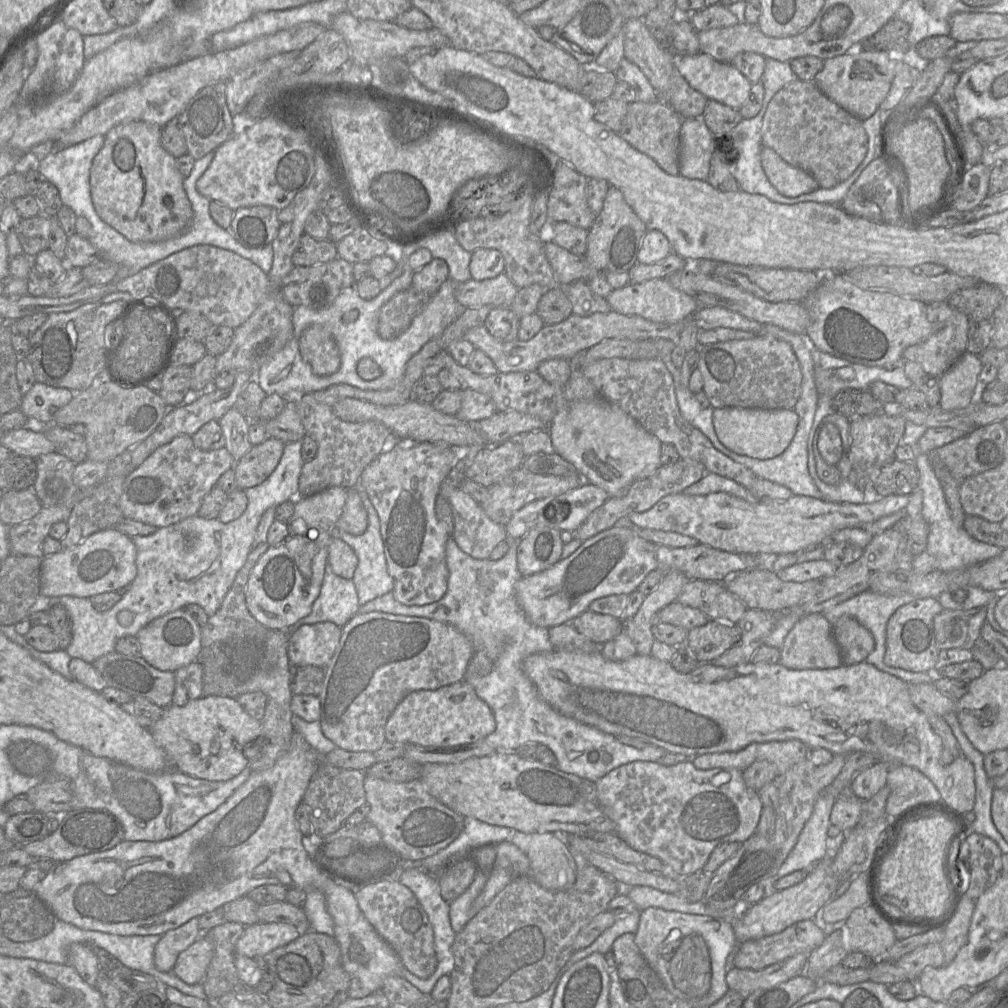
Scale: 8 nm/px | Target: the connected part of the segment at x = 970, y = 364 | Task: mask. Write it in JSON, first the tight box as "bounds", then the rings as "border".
{"bounds":[939,352,983,411],"border":[[[965,352],[939,377],[940,407],[950,411],[969,406],[977,398],[978,377],[983,367],[979,356]]]}

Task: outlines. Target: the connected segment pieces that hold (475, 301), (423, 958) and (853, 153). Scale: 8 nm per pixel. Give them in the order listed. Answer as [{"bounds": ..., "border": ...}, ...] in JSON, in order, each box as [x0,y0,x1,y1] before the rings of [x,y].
[{"bounds":[455,274,519,308],"border":[[[505,274],[482,281],[470,279],[457,285],[455,297],[464,308],[491,305],[510,307],[519,288]]]},{"bounds":[354,878,436,979],"border":[[[395,878],[383,880],[354,891],[357,904],[379,936],[395,951],[403,967],[421,979],[429,978],[436,970],[433,928],[413,892]]]},{"bounds":[762,80,868,188],"border":[[[795,80],[770,100],[763,116],[762,147],[773,149],[788,164],[810,173],[821,188],[849,178],[868,150],[862,121],[829,99],[813,81]]]}]

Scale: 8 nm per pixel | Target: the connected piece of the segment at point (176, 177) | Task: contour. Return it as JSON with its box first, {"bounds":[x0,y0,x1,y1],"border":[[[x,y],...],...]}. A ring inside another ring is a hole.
{"bounds":[89,121,193,243],"border":[[[129,121],[116,125],[105,134],[104,144],[94,157],[90,169],[89,182],[91,199],[97,215],[107,225],[115,229],[129,241],[135,243],[158,242],[173,238],[184,232],[191,225],[193,220],[192,205],[183,188],[184,177],[177,167],[176,158],[169,154],[161,144],[161,130],[162,128],[160,126],[144,121]]]}

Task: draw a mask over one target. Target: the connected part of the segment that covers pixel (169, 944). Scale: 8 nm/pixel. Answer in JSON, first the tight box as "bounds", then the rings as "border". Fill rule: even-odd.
{"bounds":[154,917,202,972],"border":[[[194,917],[161,936],[154,950],[154,963],[158,970],[162,972],[173,970],[178,955],[202,935],[198,922],[199,918]]]}

